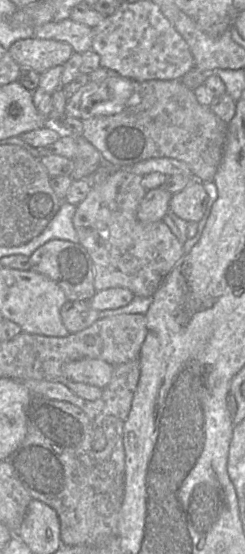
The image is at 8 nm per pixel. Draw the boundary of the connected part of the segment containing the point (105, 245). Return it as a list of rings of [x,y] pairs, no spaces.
[[[114,168],[106,179],[91,186],[86,198],[76,207],[73,225],[79,243],[92,259],[96,291],[120,287],[130,290],[134,296],[152,297],[177,261],[185,254],[183,245],[163,220],[152,223],[138,220],[137,210],[147,192],[140,183],[142,177],[121,168]]]

